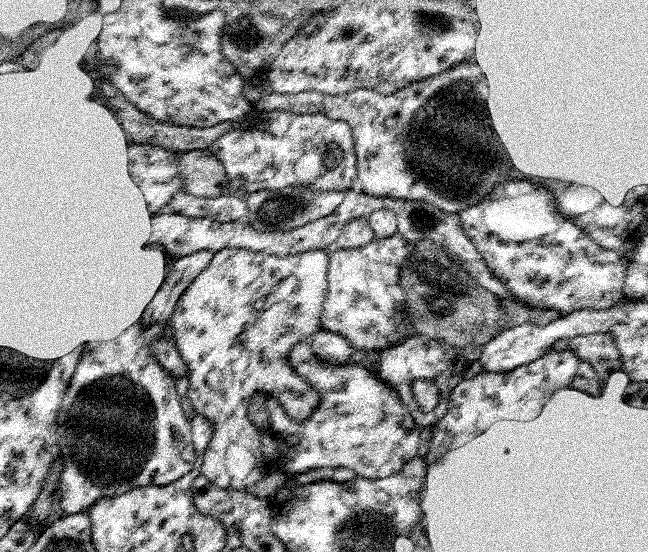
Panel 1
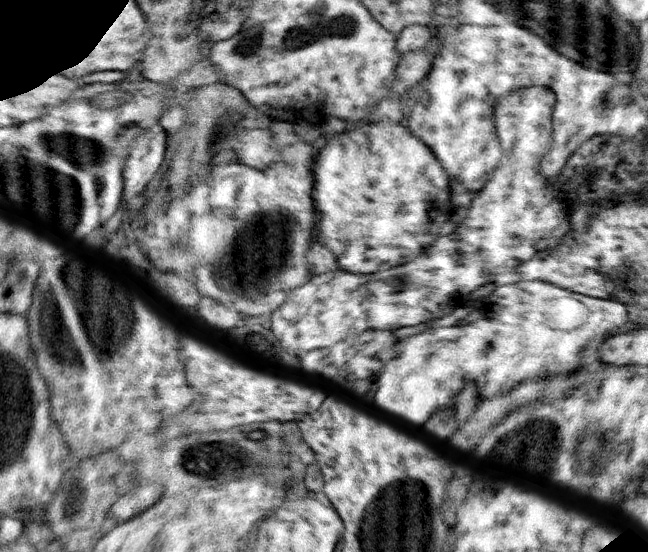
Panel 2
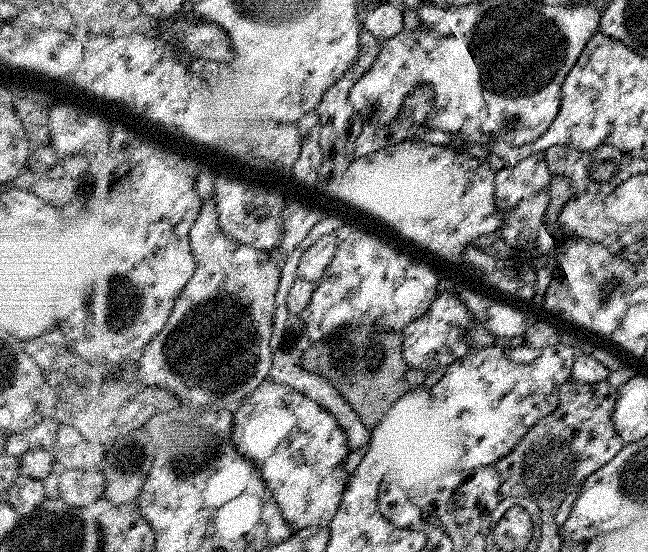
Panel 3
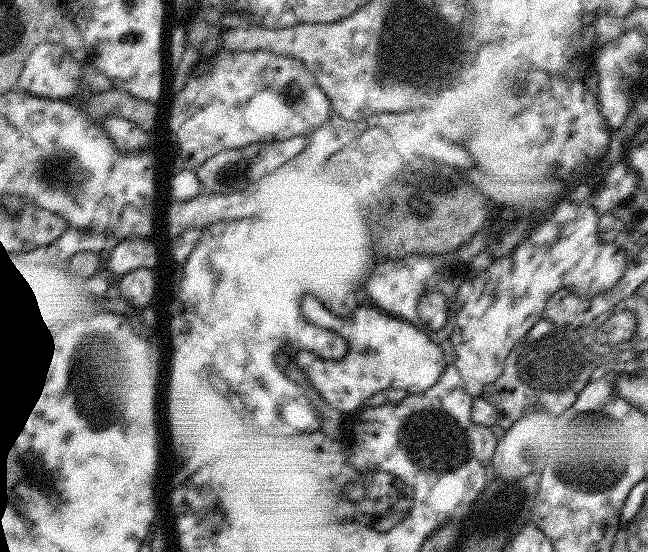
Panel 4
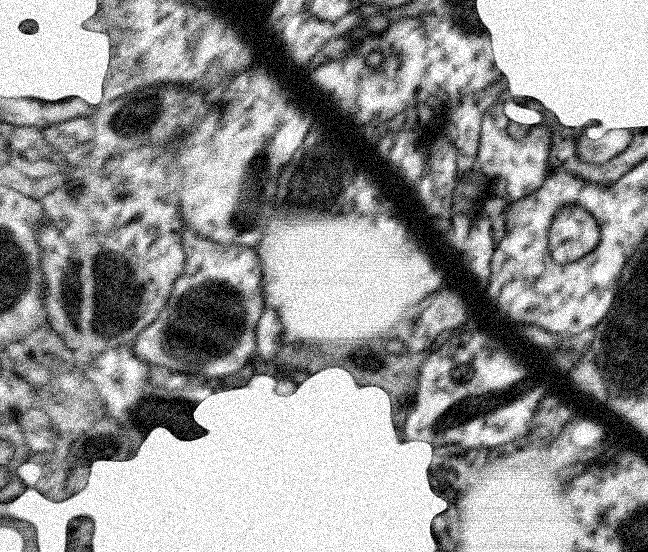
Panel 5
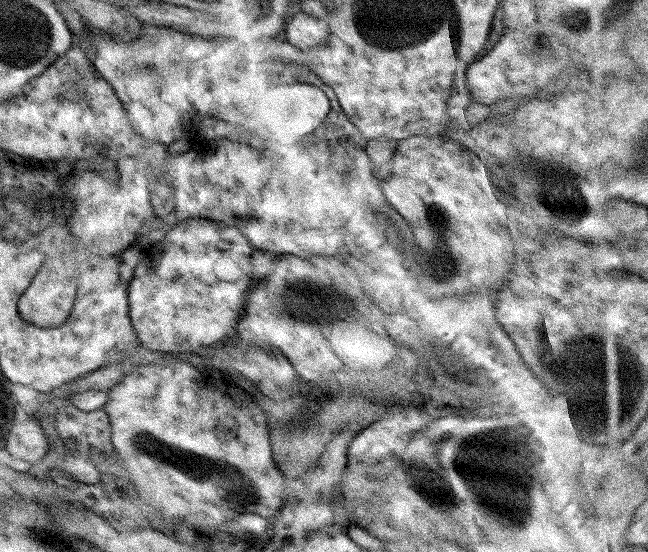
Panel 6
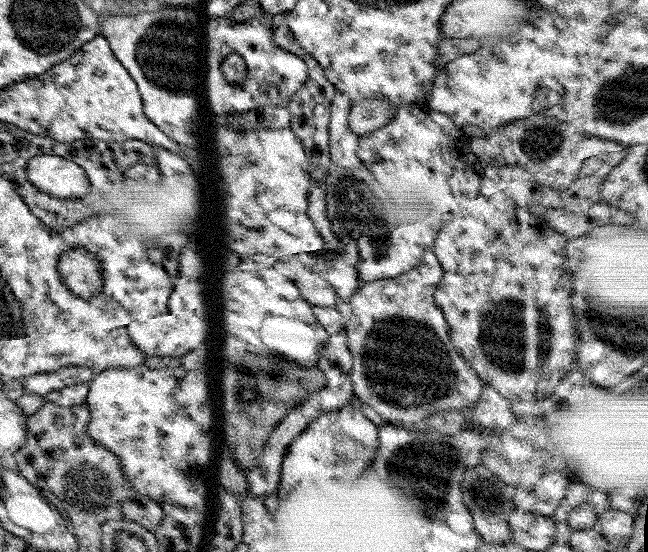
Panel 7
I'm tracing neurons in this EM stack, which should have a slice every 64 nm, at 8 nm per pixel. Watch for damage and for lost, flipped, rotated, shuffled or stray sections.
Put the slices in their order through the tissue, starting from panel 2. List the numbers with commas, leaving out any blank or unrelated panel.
2, 6, 5, 7, 3, 1, 4

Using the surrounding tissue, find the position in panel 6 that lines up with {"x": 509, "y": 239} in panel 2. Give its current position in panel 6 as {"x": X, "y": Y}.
{"x": 125, "y": 188}

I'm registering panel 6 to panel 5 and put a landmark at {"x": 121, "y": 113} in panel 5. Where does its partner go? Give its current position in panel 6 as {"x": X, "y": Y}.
{"x": 578, "y": 198}

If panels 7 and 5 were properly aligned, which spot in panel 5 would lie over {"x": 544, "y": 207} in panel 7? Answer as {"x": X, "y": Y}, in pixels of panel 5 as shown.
{"x": 70, "y": 171}

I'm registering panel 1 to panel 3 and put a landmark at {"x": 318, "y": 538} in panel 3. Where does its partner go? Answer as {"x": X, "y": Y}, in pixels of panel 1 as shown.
{"x": 633, "y": 289}

